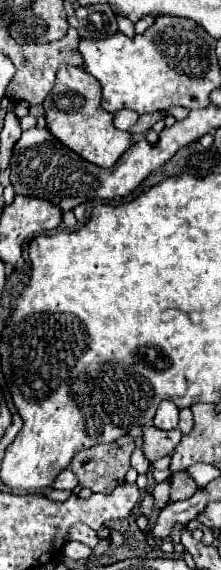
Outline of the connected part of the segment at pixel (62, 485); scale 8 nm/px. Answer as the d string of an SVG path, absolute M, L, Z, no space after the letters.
M66 469L66 471L62 471L58 477L56 477L56 481L54 481L54 489L74 489L78 485L78 479L74 477L74 473L70 471L70 469Z

